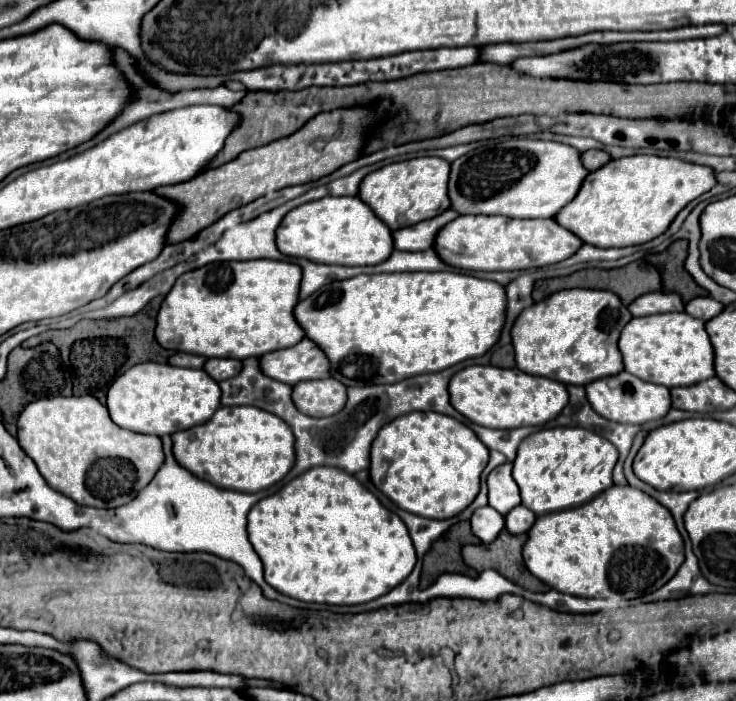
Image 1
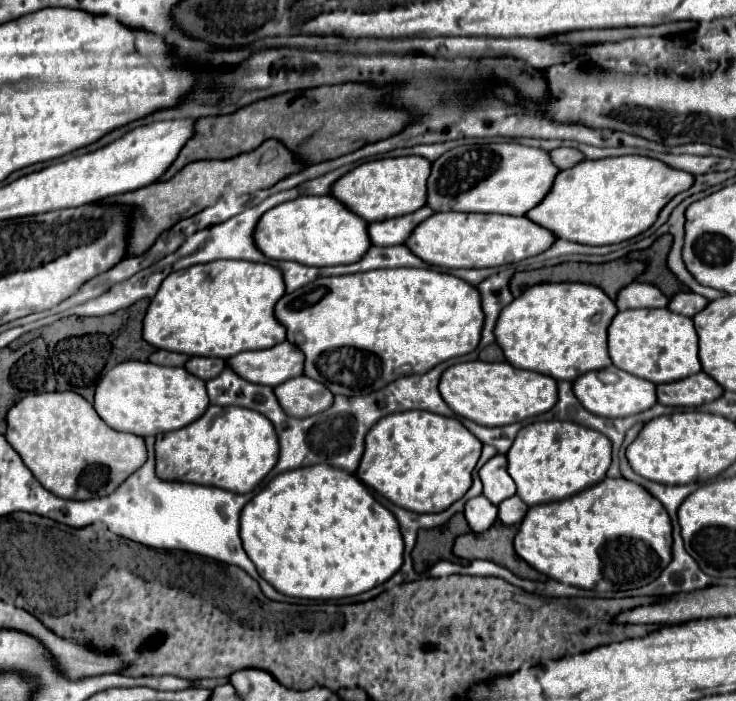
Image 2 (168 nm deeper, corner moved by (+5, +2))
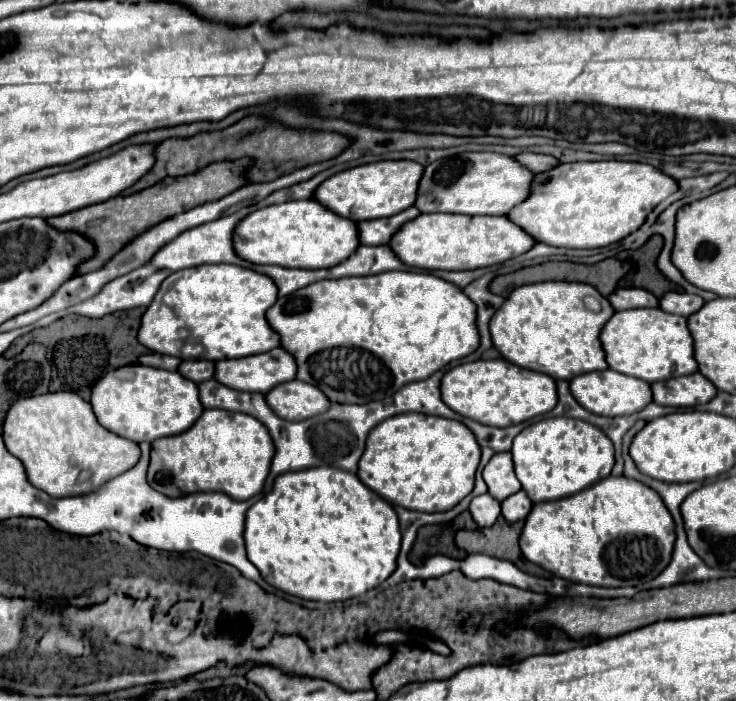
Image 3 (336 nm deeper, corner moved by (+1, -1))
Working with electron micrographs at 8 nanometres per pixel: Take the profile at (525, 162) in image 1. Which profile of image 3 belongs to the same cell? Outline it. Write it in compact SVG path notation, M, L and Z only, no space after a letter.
M464 152L452 158L436 160L424 168L414 206L420 208L420 212L506 216L514 206L530 196L532 182L532 170L522 166L512 156L496 152Z

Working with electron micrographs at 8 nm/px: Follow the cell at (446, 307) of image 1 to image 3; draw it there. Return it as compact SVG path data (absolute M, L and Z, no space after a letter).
M382 272L382 274L374 274L374 276L320 280L316 284L296 290L292 296L278 298L276 304L268 310L268 324L272 324L272 328L280 334L282 346L288 352L292 352L292 356L296 358L296 364L298 364L296 378L318 386L328 396L330 402L344 402L344 404L368 404L372 400L388 398L394 392L398 392L398 388L402 388L404 384L424 380L424 378L432 376L434 372L438 372L440 368L444 368L446 364L450 364L450 360L460 360L460 358L472 354L480 346L480 334L478 334L478 326L476 326L476 304L456 284L446 282L432 274L424 274L424 272Z

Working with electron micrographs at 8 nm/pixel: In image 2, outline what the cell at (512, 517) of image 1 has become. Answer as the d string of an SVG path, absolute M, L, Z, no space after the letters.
M512 495L498 505L498 517L506 525L518 525L526 515L526 511L528 511L528 505L524 505L524 501L520 501L518 495Z

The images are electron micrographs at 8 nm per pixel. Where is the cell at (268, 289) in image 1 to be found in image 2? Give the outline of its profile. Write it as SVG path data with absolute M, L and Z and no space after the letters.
M210 261L192 265L164 279L144 315L142 337L156 349L168 347L190 357L228 359L240 351L268 349L286 341L286 329L274 317L274 305L282 295L282 273L268 263Z

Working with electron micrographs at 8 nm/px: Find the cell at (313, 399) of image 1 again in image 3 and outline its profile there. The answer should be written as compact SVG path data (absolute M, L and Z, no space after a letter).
M302 380L278 384L266 394L266 400L284 420L306 420L330 408L330 400L324 392L312 384L304 384Z

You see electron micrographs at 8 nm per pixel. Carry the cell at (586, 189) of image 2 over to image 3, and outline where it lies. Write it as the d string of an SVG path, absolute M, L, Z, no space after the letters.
M602 160L602 162L574 162L560 164L548 172L540 172L534 178L532 196L516 206L508 218L526 230L534 240L550 244L550 246L566 246L566 248L604 248L614 242L620 242L628 234L636 232L648 218L648 214L670 194L678 190L678 182L664 174L662 170L642 164L642 162L618 162L618 160Z

